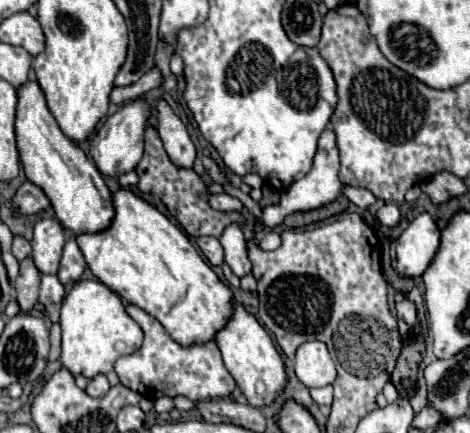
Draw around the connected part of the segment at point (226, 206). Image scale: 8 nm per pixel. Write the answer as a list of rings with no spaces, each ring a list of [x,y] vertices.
[[[212,194],[210,196],[210,206],[212,208],[216,208],[216,210],[222,210],[222,212],[242,212],[242,208],[244,208],[244,204],[238,200],[238,198],[234,198],[234,196],[230,196],[230,194]]]

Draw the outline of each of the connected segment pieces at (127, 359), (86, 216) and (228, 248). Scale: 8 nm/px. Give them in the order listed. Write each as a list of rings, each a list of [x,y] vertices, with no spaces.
[[[126,304],[126,312],[144,330],[144,344],[140,350],[120,358],[114,364],[114,370],[124,386],[150,400],[156,400],[160,396],[186,396],[192,402],[202,402],[208,398],[228,398],[232,394],[232,390],[236,388],[236,380],[224,368],[220,350],[214,340],[206,344],[184,346],[172,340],[164,326],[146,310],[140,310],[134,304]]]
[[[26,82],[18,90],[16,140],[26,178],[30,182],[36,182],[36,186],[44,190],[62,226],[70,228],[74,234],[100,232],[108,228],[114,216],[110,190],[104,184],[102,174],[98,172],[94,162],[86,158],[80,146],[76,146],[70,138],[64,136],[46,106],[38,82]]]
[[[238,222],[230,224],[224,228],[222,236],[218,238],[222,248],[224,248],[224,256],[226,256],[226,264],[232,268],[232,272],[236,276],[244,276],[248,272],[252,272],[252,264],[248,260],[248,244],[246,244],[246,236],[242,232],[242,226]]]

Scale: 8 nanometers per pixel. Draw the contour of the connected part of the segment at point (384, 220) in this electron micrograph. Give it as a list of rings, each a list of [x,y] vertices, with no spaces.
[[[384,204],[378,212],[376,212],[376,222],[380,226],[386,226],[386,228],[394,228],[400,220],[400,208],[394,206],[394,204]]]

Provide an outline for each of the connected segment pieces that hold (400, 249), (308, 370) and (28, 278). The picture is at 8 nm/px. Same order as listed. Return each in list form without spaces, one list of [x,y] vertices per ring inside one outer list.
[[[428,212],[418,214],[396,240],[396,270],[406,278],[420,278],[440,248],[440,228]]]
[[[304,342],[296,350],[294,360],[294,372],[298,380],[308,388],[320,388],[328,386],[336,380],[336,366],[334,360],[324,346],[324,342]]]
[[[26,258],[20,262],[20,274],[14,282],[18,304],[22,312],[30,312],[38,304],[38,288],[40,288],[40,272],[34,266],[32,258]]]

